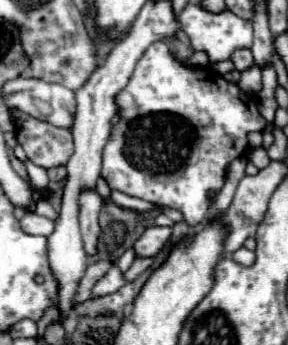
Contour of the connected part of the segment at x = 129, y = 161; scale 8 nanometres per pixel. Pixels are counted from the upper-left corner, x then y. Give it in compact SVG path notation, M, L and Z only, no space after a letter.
M156 41L152 43L146 53L142 55L142 59L138 61L134 73L132 73L132 79L128 81L128 85L124 87L124 91L120 91L120 95L116 95L116 107L118 107L118 115L120 115L120 121L112 125L112 131L110 131L110 137L108 137L108 143L104 147L104 155L102 155L102 177L106 179L108 187L110 189L116 189L116 191L122 191L130 197L138 197L138 199L144 199L144 201L150 201L158 207L172 207L172 209L178 209L184 213L184 219L190 227L196 227L198 223L202 223L206 219L206 209L210 207L210 199L208 199L208 191L220 191L222 185L224 185L224 175L226 175L226 169L230 165L232 159L236 157L242 157L246 155L246 149L248 149L248 141L246 141L246 135L250 131L262 131L266 121L260 117L258 113L258 107L256 107L256 101L248 95L244 95L244 91L236 85L236 83L230 83L230 81L224 81L214 69L192 69L192 67L186 67L186 65L180 65L178 61L172 59L170 55L170 49L164 41Z

